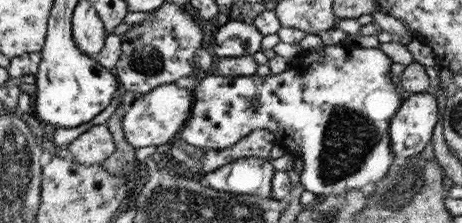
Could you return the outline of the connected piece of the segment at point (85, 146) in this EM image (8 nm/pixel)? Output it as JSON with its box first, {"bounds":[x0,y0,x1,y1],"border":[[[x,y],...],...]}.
{"bounds":[68,123,116,166],"border":[[[103,123],[90,127],[72,141],[68,148],[69,157],[78,164],[94,166],[104,164],[104,160],[116,152],[116,143],[107,124]]]}

